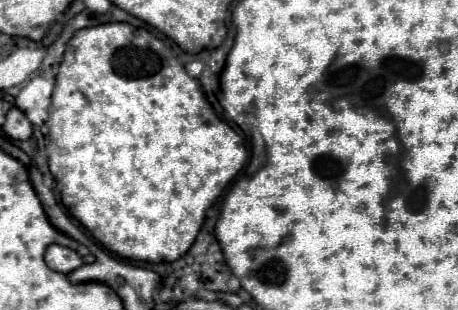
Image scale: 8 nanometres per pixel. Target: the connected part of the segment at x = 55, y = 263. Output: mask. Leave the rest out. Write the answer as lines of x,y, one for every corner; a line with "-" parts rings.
50,245
46,249
44,259
46,259
50,269
54,269
58,273
64,273
64,275
68,275
70,271
74,271
76,267
82,265
80,255
72,249
68,249
68,247
62,247
62,245

